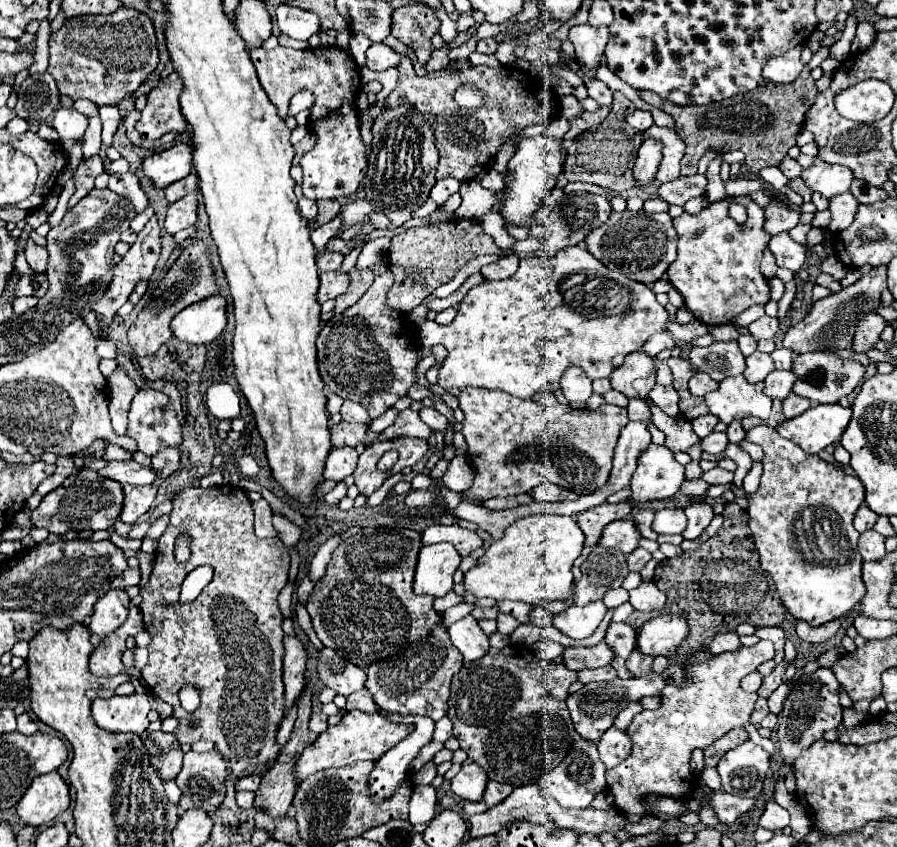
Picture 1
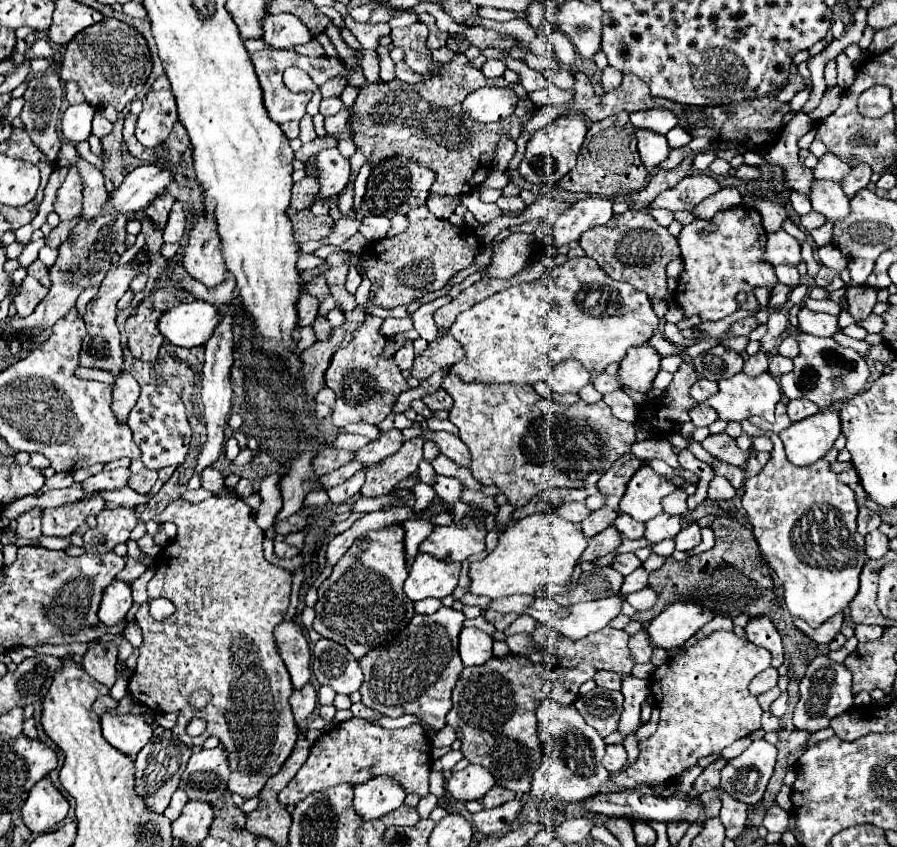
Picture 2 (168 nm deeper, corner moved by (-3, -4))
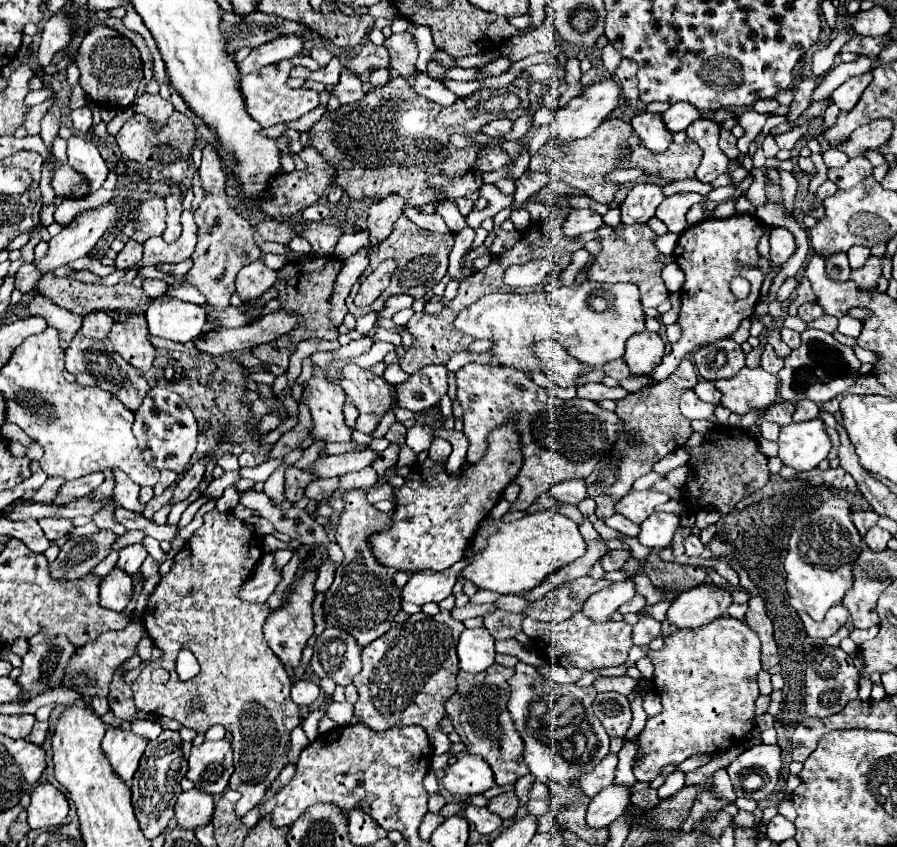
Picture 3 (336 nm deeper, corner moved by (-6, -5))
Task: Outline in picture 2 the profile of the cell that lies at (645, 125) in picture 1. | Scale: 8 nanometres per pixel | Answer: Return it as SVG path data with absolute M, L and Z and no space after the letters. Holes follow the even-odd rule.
M649 109L649 111L631 113L631 123L637 129L649 129L653 133L665 135L669 129L677 125L677 117L667 109Z

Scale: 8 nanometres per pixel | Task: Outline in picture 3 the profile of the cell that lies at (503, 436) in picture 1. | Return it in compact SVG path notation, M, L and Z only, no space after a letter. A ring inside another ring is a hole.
M466 364L456 372L456 384L458 400L464 408L464 434L470 440L468 462L480 460L486 452L488 432L504 424L512 412L518 412L524 464L514 480L520 486L520 496L510 506L510 512L526 510L540 494L548 492L548 488L558 482L588 476L588 472L608 454L622 430L614 412L602 410L592 400L560 400L548 396L548 392L534 384L526 372L518 372L510 366Z

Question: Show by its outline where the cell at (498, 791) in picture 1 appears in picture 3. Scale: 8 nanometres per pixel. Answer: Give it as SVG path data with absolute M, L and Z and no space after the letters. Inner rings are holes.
M506 792L506 794L494 796L488 802L488 810L498 814L502 820L512 820L516 816L518 808L520 808L520 800L518 800L516 792Z

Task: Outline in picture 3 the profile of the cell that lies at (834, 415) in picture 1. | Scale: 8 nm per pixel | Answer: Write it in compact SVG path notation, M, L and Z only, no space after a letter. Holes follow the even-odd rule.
M820 418L782 426L778 444L778 458L782 460L782 464L798 472L808 472L816 468L828 456L828 450L832 446Z

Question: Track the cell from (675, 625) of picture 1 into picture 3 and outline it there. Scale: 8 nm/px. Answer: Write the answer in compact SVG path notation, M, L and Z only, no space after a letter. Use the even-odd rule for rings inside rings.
M704 582L692 590L682 592L668 610L668 620L674 628L700 628L722 616L732 604L726 588Z

